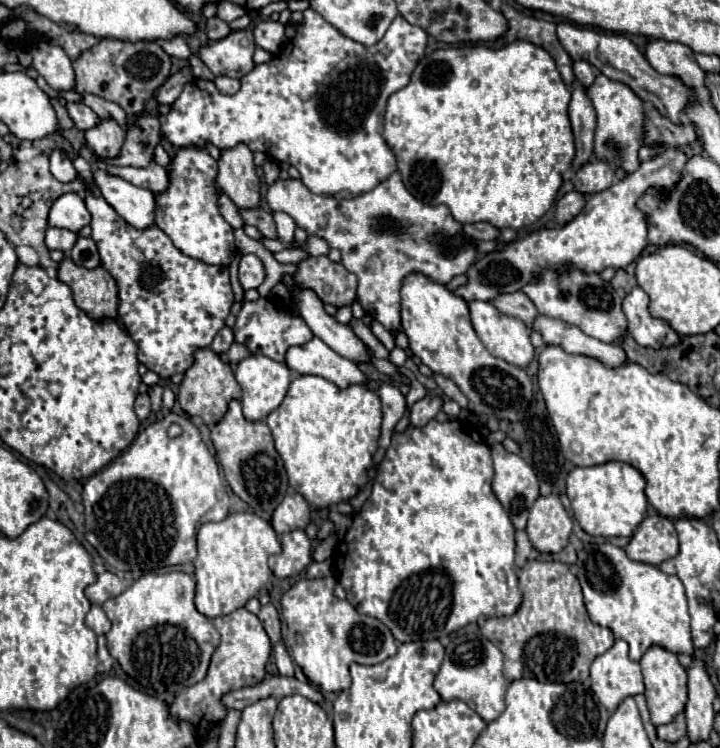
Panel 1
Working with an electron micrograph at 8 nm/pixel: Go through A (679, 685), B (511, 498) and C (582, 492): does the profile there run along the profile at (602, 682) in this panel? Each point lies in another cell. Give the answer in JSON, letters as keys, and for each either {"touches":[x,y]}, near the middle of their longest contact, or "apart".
{"A":{"touches":[642,677]},"B":"apart","C":"apart"}

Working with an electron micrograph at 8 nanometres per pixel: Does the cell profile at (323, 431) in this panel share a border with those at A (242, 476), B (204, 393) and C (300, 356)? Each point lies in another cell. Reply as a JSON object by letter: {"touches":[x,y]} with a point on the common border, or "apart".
{"A":{"touches":[278,454]},"B":"apart","C":{"touches":[330,380]}}

